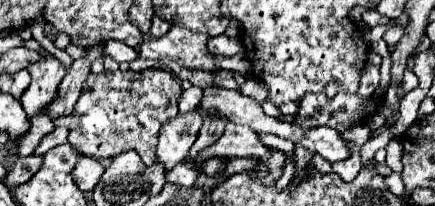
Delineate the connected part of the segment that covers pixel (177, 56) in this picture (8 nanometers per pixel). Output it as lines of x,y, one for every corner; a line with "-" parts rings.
173,25
167,35
159,37
159,39
157,37
145,39
141,43
141,47
139,47
139,57
143,57
143,59
171,59
171,61
179,63
185,69
201,69
201,71
223,71
223,69
231,69
231,71
239,71
241,75
247,75
249,73
251,63
243,55
233,55
233,57
213,55
207,49
207,41
209,41
209,37
203,35
203,33
195,33
195,31
189,31
185,27

